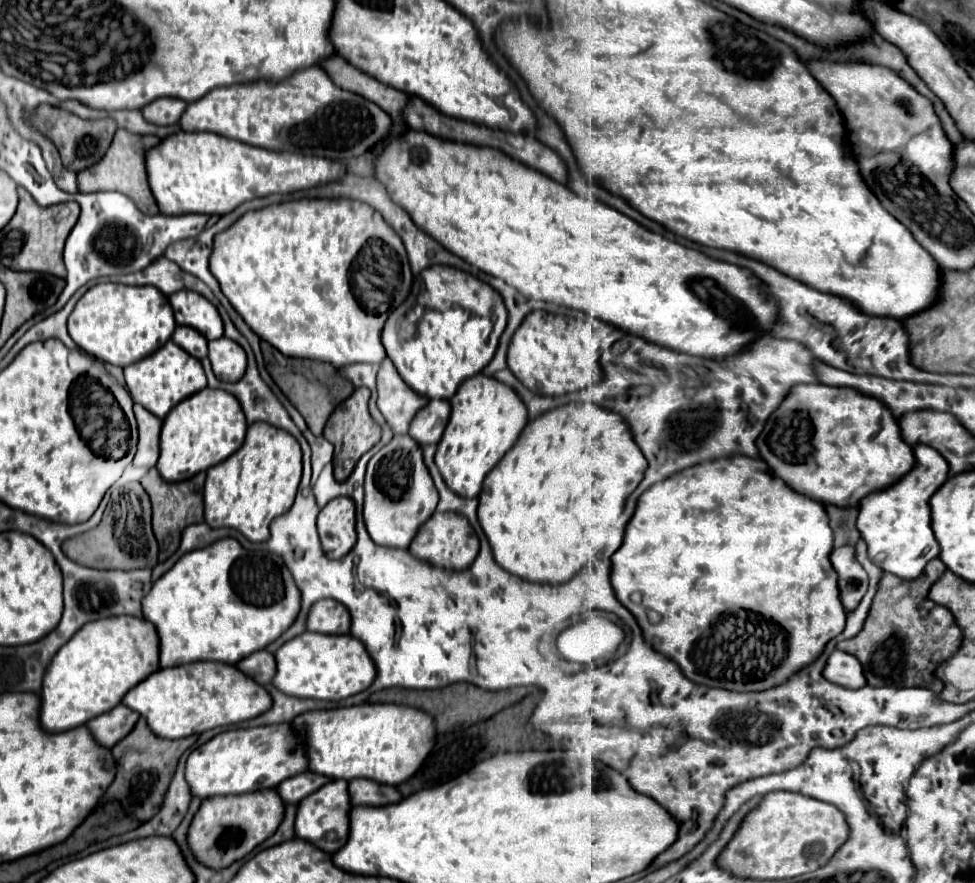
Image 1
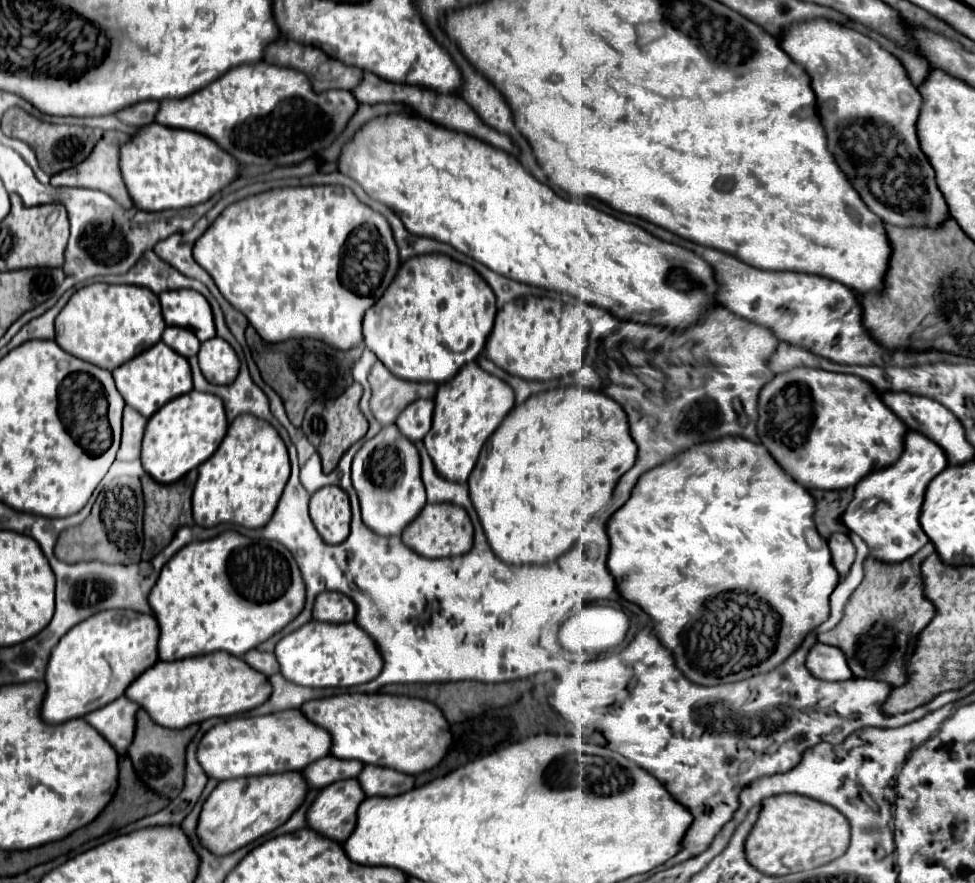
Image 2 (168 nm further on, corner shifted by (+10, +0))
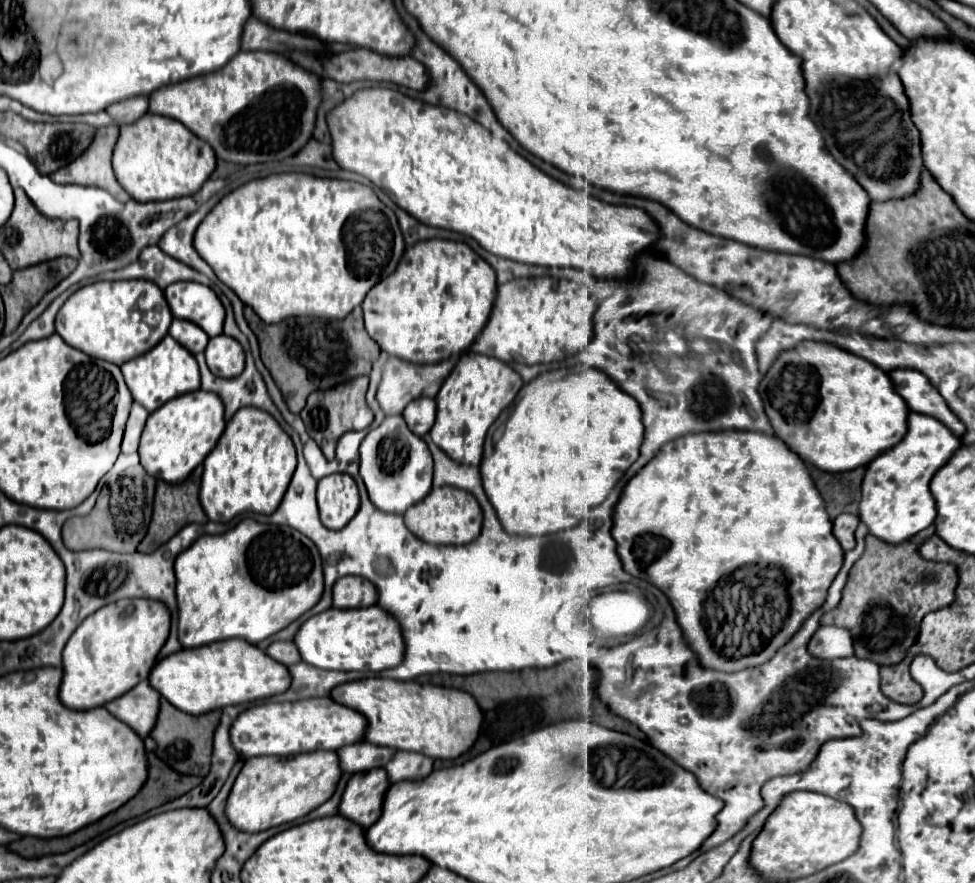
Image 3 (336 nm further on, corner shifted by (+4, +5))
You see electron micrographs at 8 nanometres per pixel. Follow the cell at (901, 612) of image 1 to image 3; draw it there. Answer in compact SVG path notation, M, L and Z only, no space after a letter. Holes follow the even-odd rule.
M929 526L901 544L887 544L867 534L865 552L849 572L839 606L821 616L823 626L835 624L851 632L857 658L873 660L879 666L901 662L909 646L917 640L923 616L955 600L955 588L959 584L957 568L949 562L929 562L919 556L919 546L933 532L935 526Z

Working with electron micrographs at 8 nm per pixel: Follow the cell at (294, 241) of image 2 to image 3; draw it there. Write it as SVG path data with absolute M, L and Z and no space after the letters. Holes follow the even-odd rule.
M303 172L271 174L225 194L199 224L193 246L217 278L267 324L281 322L289 316L345 318L379 280L395 270L405 252L395 212L369 186L317 178Z

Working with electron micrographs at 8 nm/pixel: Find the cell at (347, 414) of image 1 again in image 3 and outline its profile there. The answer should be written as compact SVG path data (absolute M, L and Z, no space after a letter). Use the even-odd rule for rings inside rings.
M357 376L345 384L339 384L329 390L315 390L307 398L307 406L301 410L301 418L305 422L307 434L319 444L323 450L325 458L331 460L335 458L335 446L337 440L349 432L349 430L365 430L373 422L373 412L369 410L365 402L365 392L367 392L369 376Z

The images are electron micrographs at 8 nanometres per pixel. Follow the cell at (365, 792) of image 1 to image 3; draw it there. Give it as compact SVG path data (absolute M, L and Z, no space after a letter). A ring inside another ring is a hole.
M399 750L393 760L385 766L389 780L399 782L399 780L421 780L433 770L433 758L423 756L419 752L407 752Z

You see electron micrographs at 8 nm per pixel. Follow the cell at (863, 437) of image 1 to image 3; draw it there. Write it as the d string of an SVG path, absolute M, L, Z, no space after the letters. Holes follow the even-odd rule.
M807 340L801 342L801 346L781 352L763 376L759 394L775 436L781 438L795 454L825 472L847 472L867 466L873 458L899 444L907 432L909 406L895 392L889 374L873 366L869 360L835 344Z

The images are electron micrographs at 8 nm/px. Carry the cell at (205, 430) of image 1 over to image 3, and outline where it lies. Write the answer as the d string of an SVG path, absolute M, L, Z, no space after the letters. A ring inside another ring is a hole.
M195 390L183 396L177 396L149 414L145 430L141 434L139 456L141 466L153 478L177 484L183 482L215 448L219 436L225 430L223 418L223 402L219 402L217 394Z

